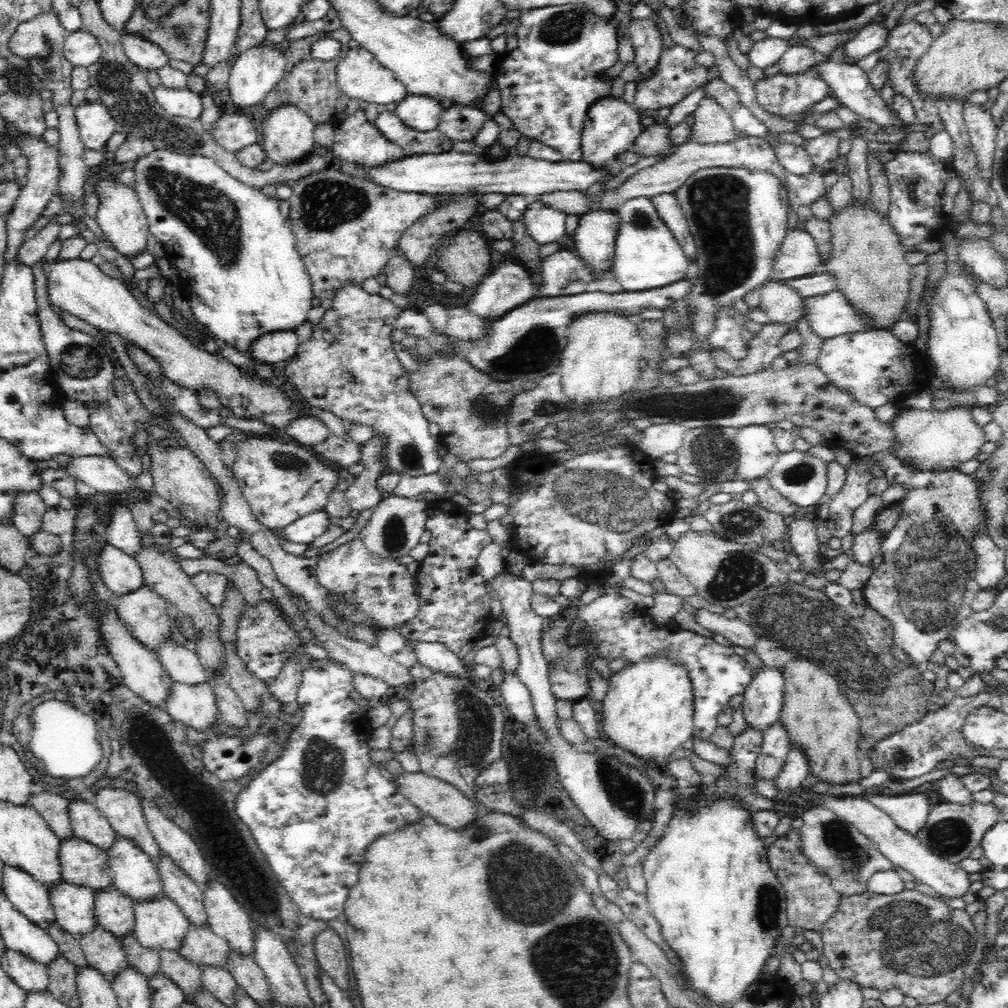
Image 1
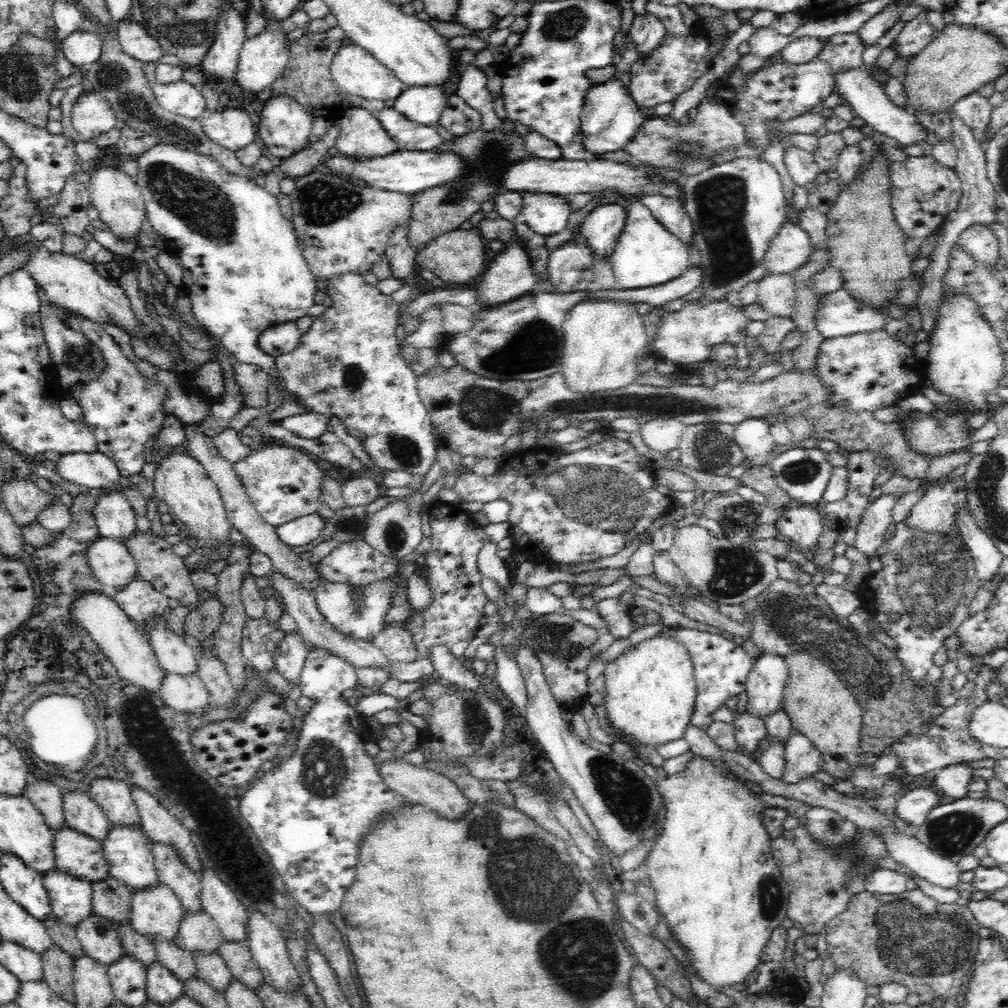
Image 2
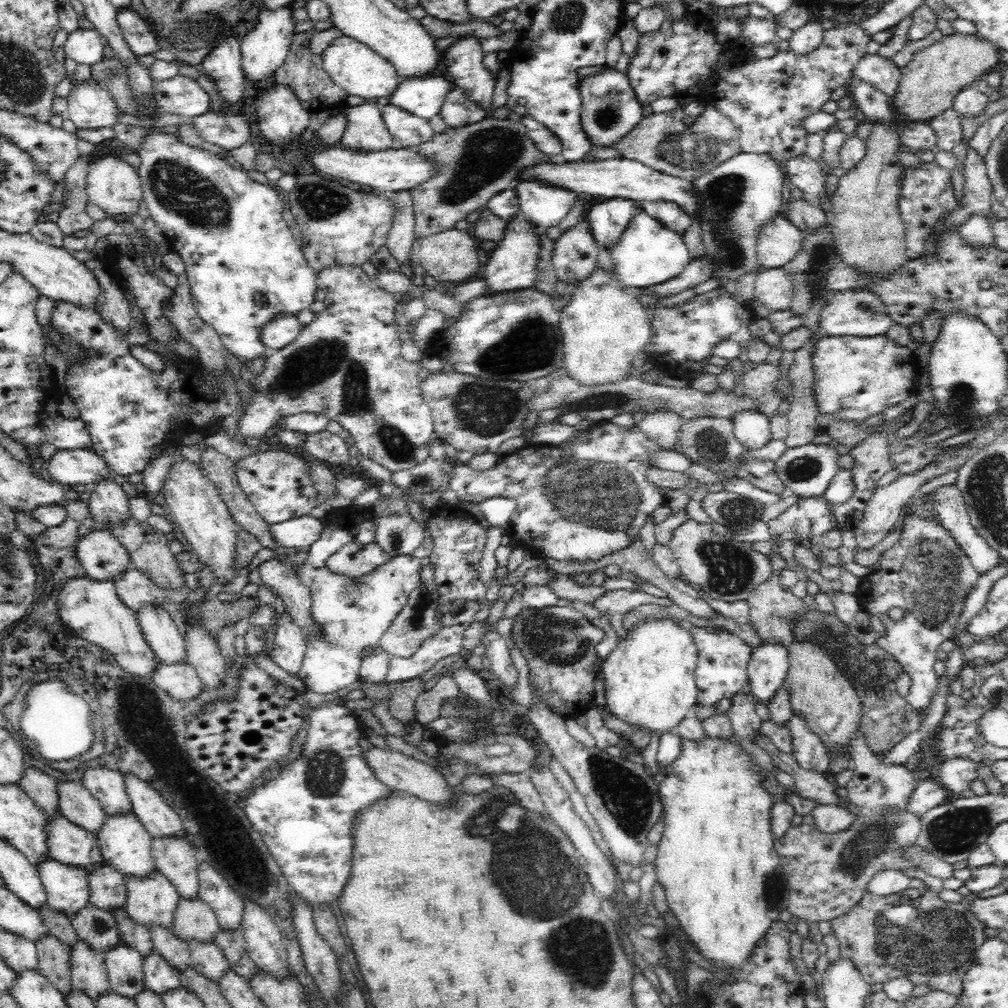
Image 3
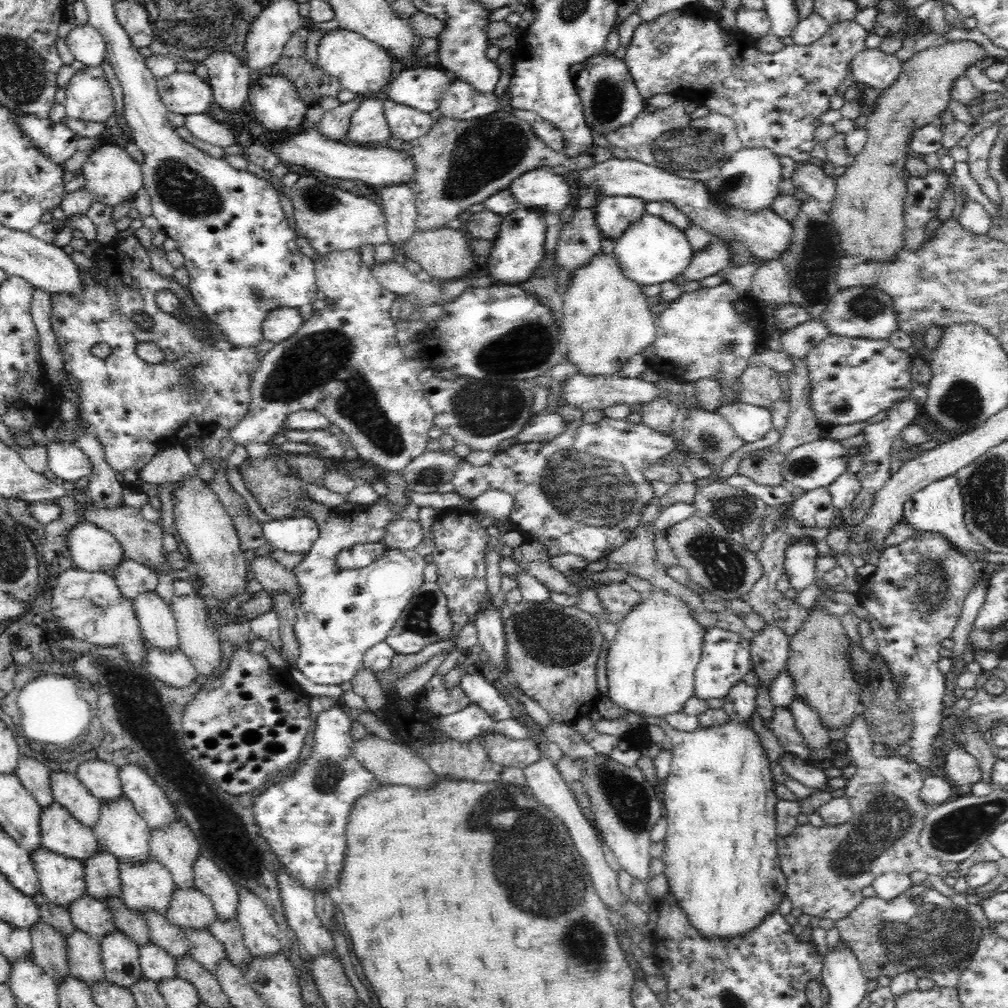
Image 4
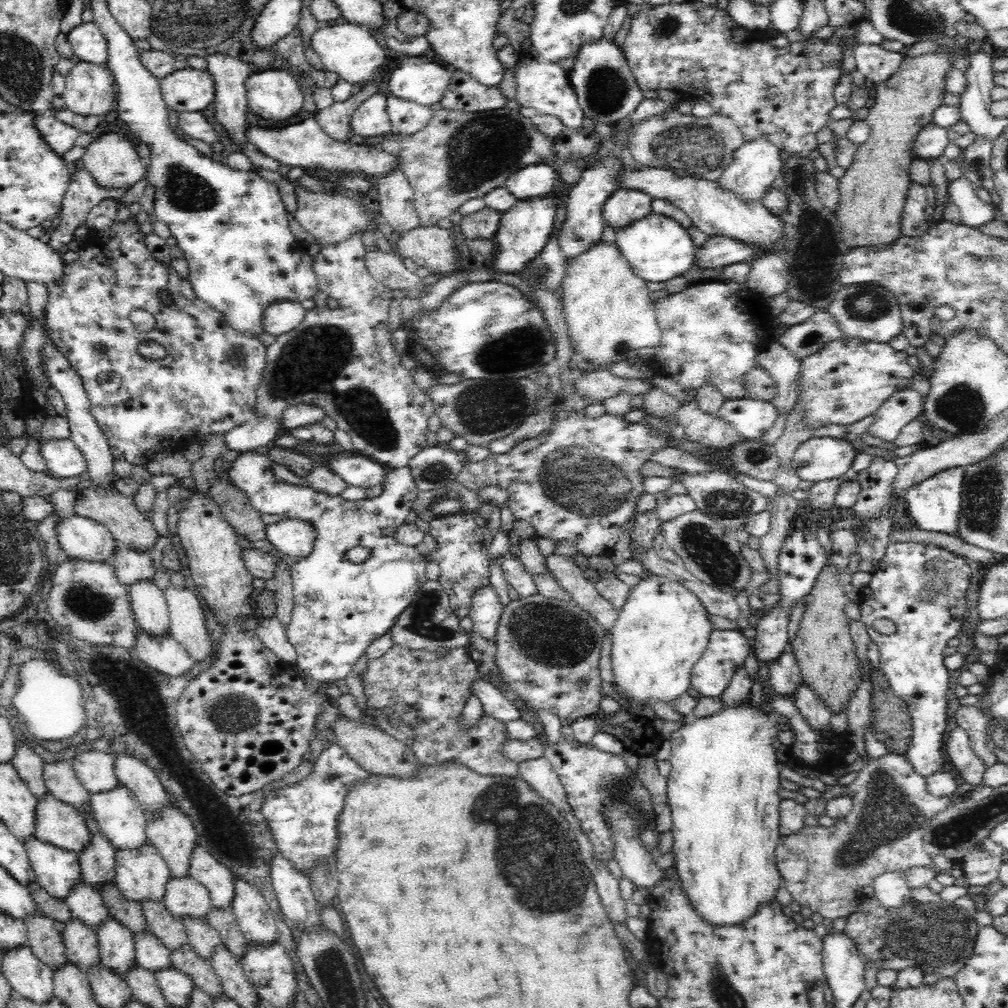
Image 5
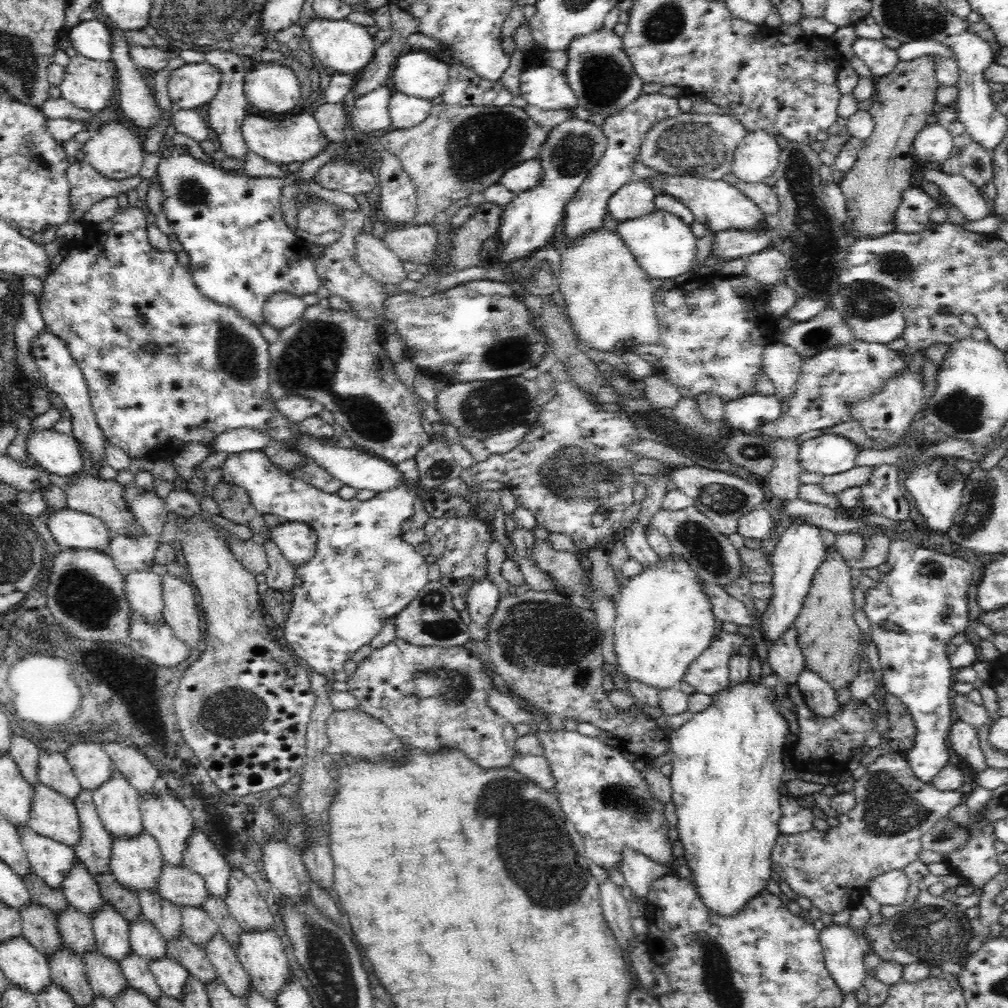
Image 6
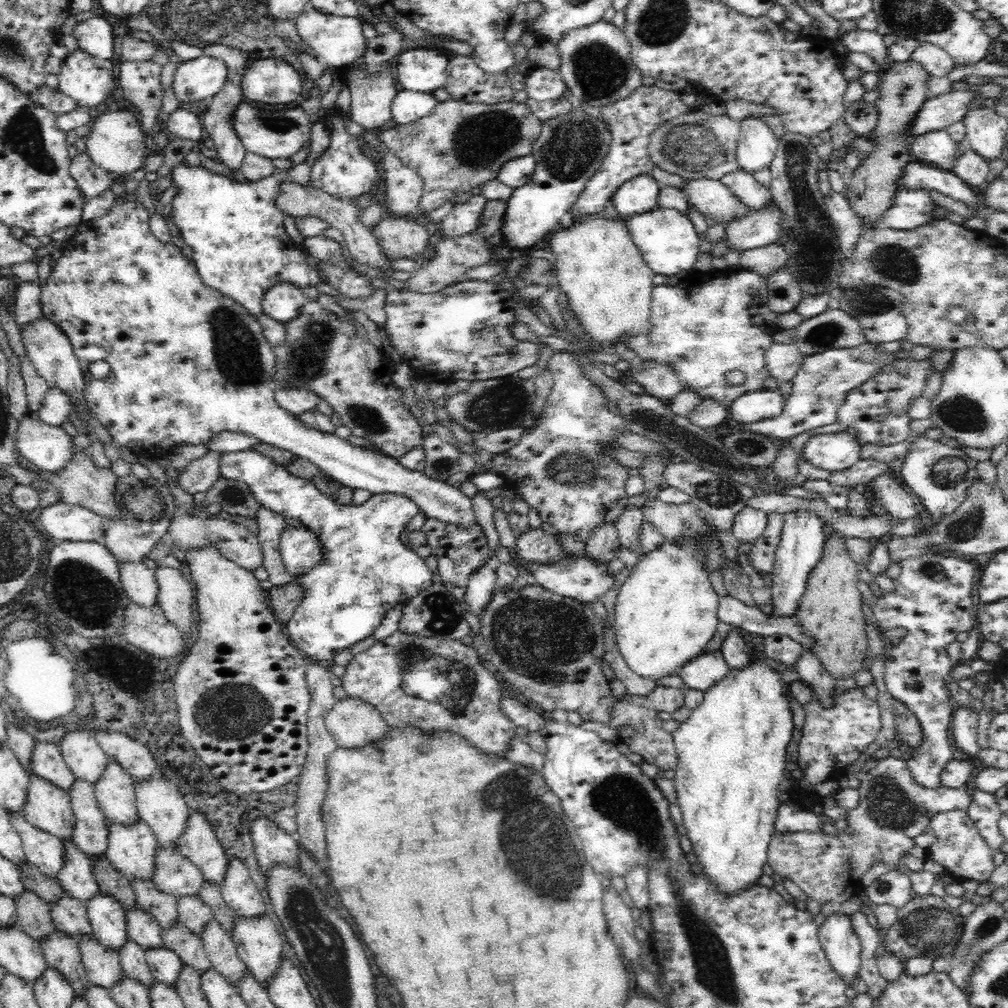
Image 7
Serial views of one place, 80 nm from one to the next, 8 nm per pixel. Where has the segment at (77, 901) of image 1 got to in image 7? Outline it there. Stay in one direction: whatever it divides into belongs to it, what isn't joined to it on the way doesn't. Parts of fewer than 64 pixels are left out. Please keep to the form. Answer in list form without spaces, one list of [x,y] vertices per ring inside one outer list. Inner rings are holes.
[[[23,813],[10,815],[11,825],[21,836],[26,861],[34,864],[48,878],[57,878],[63,866],[63,842],[28,823]]]

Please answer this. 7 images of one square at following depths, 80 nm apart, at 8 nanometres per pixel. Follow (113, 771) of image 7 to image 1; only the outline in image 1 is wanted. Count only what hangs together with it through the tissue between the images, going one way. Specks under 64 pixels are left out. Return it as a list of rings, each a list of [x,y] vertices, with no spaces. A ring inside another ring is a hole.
[[[117,834],[115,843],[107,850],[107,857],[113,883],[136,904],[165,894],[156,863],[132,839]]]

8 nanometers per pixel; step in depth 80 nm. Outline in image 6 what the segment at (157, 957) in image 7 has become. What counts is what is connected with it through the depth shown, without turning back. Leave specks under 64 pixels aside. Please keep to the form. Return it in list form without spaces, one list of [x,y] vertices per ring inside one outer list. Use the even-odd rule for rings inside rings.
[[[167,955],[160,960],[152,960],[149,963],[149,969],[154,974],[157,984],[160,986],[163,994],[168,997],[181,1000],[184,996],[184,986],[188,980],[188,970],[182,966],[182,963],[173,960]]]

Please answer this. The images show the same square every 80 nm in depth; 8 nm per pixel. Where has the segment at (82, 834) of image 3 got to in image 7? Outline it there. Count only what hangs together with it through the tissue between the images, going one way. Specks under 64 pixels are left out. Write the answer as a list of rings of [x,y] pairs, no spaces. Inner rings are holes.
[[[36,773],[29,776],[27,799],[22,813],[32,826],[56,836],[62,842],[72,839],[75,816],[69,792],[40,778]]]

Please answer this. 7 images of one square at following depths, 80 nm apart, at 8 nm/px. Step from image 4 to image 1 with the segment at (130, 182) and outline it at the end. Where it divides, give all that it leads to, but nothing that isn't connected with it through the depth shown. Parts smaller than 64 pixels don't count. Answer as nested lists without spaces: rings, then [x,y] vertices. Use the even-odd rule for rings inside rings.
[[[101,178],[94,184],[94,190],[99,198],[96,220],[102,229],[108,243],[124,256],[136,256],[146,247],[149,226],[145,218],[140,197],[136,189],[120,181]]]

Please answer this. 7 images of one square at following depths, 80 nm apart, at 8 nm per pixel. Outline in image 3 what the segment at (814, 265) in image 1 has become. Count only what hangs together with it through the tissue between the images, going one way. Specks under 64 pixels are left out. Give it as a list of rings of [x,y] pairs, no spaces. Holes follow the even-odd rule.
[[[782,214],[776,215],[770,225],[760,235],[757,260],[763,268],[783,268],[798,256],[804,234]]]

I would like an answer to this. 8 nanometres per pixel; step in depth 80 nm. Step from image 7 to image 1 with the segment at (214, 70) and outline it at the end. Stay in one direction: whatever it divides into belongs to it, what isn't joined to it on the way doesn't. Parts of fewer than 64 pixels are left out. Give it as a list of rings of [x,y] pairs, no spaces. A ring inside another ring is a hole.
[[[159,85],[153,90],[156,103],[166,113],[177,118],[198,119],[203,111],[203,100],[198,90],[175,90]]]

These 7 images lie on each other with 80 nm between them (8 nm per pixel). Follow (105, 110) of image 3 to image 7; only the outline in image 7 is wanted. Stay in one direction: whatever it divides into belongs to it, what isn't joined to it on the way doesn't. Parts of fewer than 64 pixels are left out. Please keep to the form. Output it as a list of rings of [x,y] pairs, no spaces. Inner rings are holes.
[[[80,47],[61,64],[59,90],[80,107],[103,106],[115,90],[114,61],[86,54]]]

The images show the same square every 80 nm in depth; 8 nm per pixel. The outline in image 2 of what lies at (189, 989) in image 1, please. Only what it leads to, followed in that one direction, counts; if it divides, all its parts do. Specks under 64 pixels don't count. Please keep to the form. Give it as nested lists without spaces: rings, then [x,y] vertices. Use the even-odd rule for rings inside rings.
[[[156,936],[152,942],[157,961],[170,970],[176,979],[186,984],[188,980],[198,978],[197,964],[192,954],[182,951],[175,942],[169,942],[162,936]]]

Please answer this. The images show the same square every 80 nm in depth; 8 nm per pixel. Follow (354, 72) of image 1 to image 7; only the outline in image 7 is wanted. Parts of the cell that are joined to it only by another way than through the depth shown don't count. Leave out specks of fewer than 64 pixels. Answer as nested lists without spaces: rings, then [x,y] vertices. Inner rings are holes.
[[[306,4],[300,16],[296,16],[295,22],[301,41],[308,44],[322,62],[336,71],[352,63],[361,62],[363,54],[367,51],[367,40],[362,32],[364,22],[356,17],[323,14],[313,8],[312,4]]]

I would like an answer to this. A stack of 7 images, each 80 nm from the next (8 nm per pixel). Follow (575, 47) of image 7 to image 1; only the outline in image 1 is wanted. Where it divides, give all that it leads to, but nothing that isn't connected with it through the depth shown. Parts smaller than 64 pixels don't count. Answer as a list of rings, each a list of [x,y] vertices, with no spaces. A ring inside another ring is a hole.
[[[608,96],[606,100],[598,100],[598,104],[588,108],[584,118],[583,133],[581,136],[581,151],[585,163],[592,167],[604,167],[604,164],[622,152],[628,151],[634,144],[635,138],[642,132],[645,119],[622,98]]]

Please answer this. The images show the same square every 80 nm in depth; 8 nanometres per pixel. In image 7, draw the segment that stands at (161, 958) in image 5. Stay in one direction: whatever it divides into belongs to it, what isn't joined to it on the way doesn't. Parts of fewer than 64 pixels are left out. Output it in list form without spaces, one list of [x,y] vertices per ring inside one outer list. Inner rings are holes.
[[[136,905],[136,908],[125,911],[125,916],[129,940],[136,942],[145,952],[164,946],[163,929],[150,914]]]

